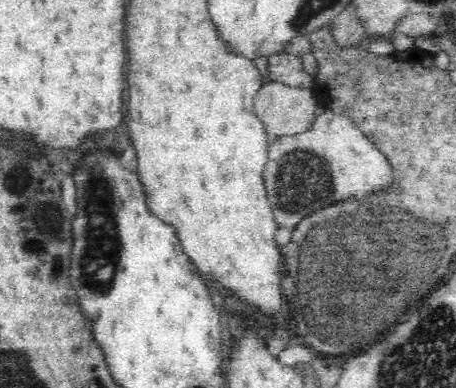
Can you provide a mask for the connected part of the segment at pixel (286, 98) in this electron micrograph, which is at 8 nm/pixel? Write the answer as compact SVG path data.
M266 80L254 99L254 110L271 140L285 136L299 136L313 129L318 101L311 89L296 89Z

